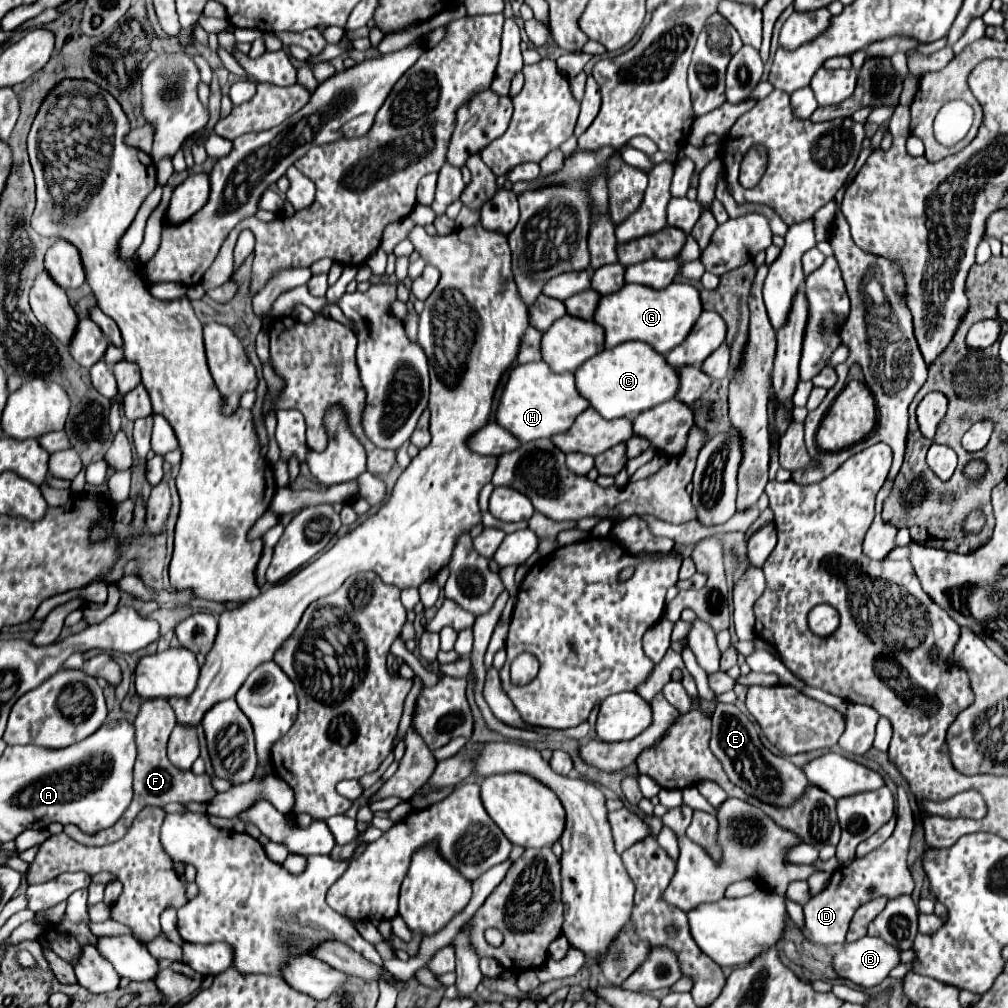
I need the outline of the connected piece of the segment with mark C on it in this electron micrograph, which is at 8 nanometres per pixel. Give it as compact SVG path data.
M625 341L613 349L601 351L575 371L575 381L577 391L581 391L591 407L595 407L605 419L635 417L649 407L677 397L681 387L679 369L671 367L661 353L641 341Z

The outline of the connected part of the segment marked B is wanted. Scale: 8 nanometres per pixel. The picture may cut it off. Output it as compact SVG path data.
M871 935L855 943L845 943L843 951L835 953L833 957L833 967L839 977L849 979L861 987L879 985L899 963L901 951Z

